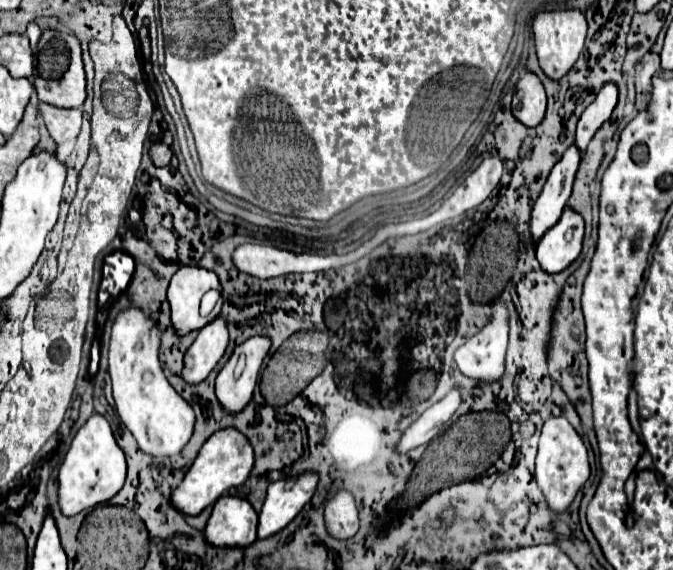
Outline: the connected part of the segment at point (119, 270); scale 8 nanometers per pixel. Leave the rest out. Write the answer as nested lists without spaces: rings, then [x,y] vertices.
[[[116,251],[109,254],[104,259],[104,264],[102,267],[102,277],[103,278],[114,278],[114,293],[111,293],[111,301],[120,296],[128,283],[132,279],[132,275],[135,271],[135,261],[134,259],[121,251]]]

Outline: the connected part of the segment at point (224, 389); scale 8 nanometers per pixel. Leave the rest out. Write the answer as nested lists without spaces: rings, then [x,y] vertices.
[[[256,335],[238,345],[216,377],[216,397],[230,415],[240,413],[252,399],[260,365],[270,349],[270,339]]]

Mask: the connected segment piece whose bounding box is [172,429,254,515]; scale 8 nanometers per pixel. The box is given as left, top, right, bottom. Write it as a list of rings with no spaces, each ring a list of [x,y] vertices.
[[[236,429],[216,431],[200,449],[196,461],[188,469],[182,483],[172,491],[172,507],[182,515],[200,515],[208,505],[214,505],[228,489],[242,485],[254,467],[254,451],[244,435]]]

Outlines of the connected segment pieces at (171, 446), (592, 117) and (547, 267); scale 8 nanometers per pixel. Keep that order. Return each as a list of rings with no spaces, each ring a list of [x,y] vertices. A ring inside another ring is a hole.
[[[128,307],[120,311],[110,337],[110,377],[118,415],[138,441],[140,449],[152,457],[172,457],[192,437],[194,411],[162,373],[158,359],[160,337],[160,329],[142,309]]]
[[[608,83],[602,87],[602,91],[594,99],[594,103],[582,113],[582,117],[578,121],[578,129],[576,129],[576,141],[574,141],[580,155],[586,151],[588,141],[602,127],[602,123],[610,119],[614,107],[616,107],[616,101],[618,101],[618,89],[616,89],[616,85]]]
[[[570,207],[564,209],[560,221],[540,239],[536,259],[542,271],[554,275],[574,263],[582,251],[584,219]]]

